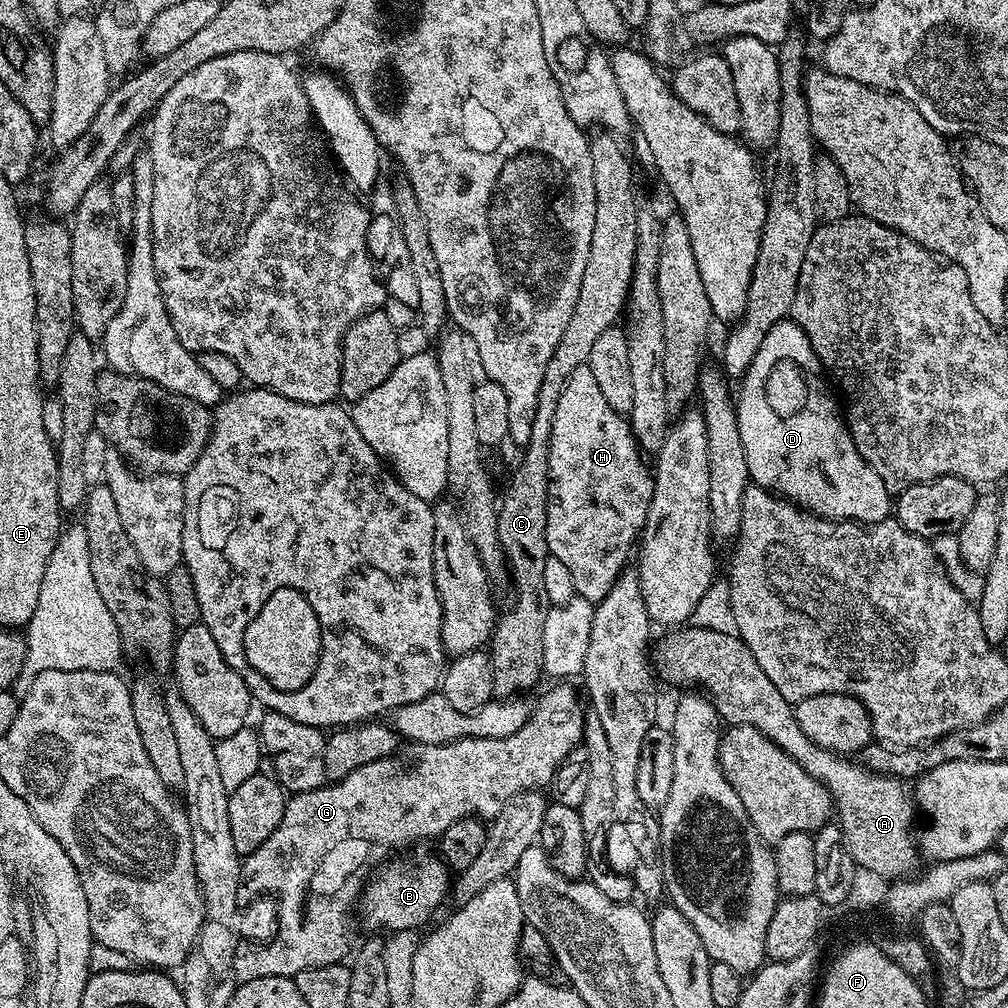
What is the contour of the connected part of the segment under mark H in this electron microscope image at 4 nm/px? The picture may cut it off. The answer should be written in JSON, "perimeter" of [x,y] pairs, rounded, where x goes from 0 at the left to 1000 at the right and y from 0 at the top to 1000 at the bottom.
{"perimeter":[[[578,361],[577,363],[573,363],[573,367],[569,367],[569,371],[565,371],[565,379],[562,379],[562,387],[558,387],[558,395],[554,395],[554,407],[550,407],[550,423],[546,427],[546,466],[544,467],[544,501],[542,502],[542,538],[544,539],[546,551],[550,554],[554,554],[554,558],[559,558],[565,565],[571,590],[578,593],[578,595],[584,595],[588,601],[597,593],[601,593],[601,589],[605,589],[605,581],[609,581],[611,574],[624,563],[623,551],[625,551],[626,548],[628,551],[629,545],[632,543],[639,526],[641,510],[643,509],[645,494],[647,492],[648,469],[645,467],[644,461],[642,464],[635,455],[637,455],[637,449],[627,430],[627,422],[623,420],[618,412],[609,408],[605,401],[601,399],[601,395],[593,385],[593,380],[583,366],[583,362]]]}

